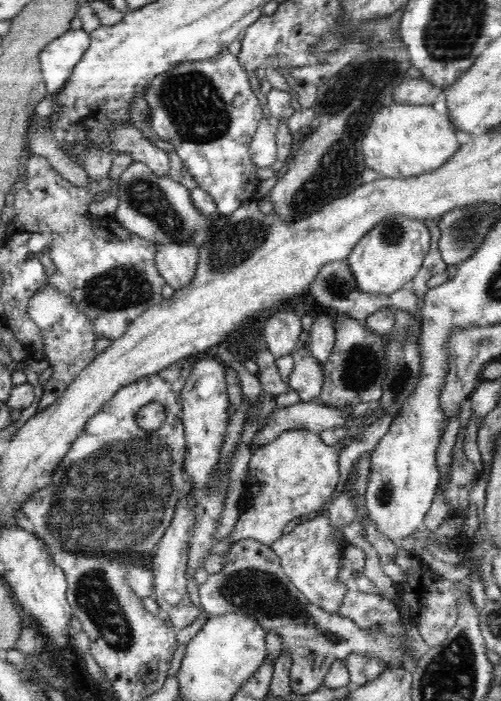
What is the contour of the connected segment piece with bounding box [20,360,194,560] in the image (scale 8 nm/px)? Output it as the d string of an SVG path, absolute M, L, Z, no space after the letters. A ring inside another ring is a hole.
M180 360L180 362L172 362L172 366L166 366L162 370L158 370L156 374L148 374L144 378L140 378L138 382L132 382L132 384L126 384L122 390L118 390L114 394L114 398L104 406L100 408L100 412L96 412L92 418L88 418L82 434L72 442L68 454L64 456L64 460L56 466L56 470L52 472L52 482L46 486L46 488L40 488L36 490L30 498L26 498L22 502L22 508L20 508L20 514L32 522L34 530L32 534L38 538L40 542L40 548L50 548L50 550L56 550L60 548L62 552L68 552L68 554L74 554L74 556L88 556L88 558L130 558L132 554L136 556L144 556L144 554L150 554L164 538L166 530L172 526L172 520L176 518L176 510L180 506L180 502L184 500L186 496L186 452L188 452L188 446L186 446L186 428L184 428L184 400L182 400L182 394L184 394L184 386L186 386L186 380L192 376L192 370L194 370L194 364L186 362L186 360ZM148 404L162 404L164 412L166 412L166 418L162 422L162 426L158 430L146 430L146 428L140 428L138 426L138 414L140 414L140 408L148 406Z

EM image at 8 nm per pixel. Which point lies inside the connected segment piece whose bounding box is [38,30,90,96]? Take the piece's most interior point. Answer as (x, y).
(60, 55)

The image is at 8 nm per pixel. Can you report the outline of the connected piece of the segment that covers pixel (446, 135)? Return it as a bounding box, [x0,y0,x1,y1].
[362,104,462,178]

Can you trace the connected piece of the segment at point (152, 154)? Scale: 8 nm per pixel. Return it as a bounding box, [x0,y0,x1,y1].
[112,122,170,176]

